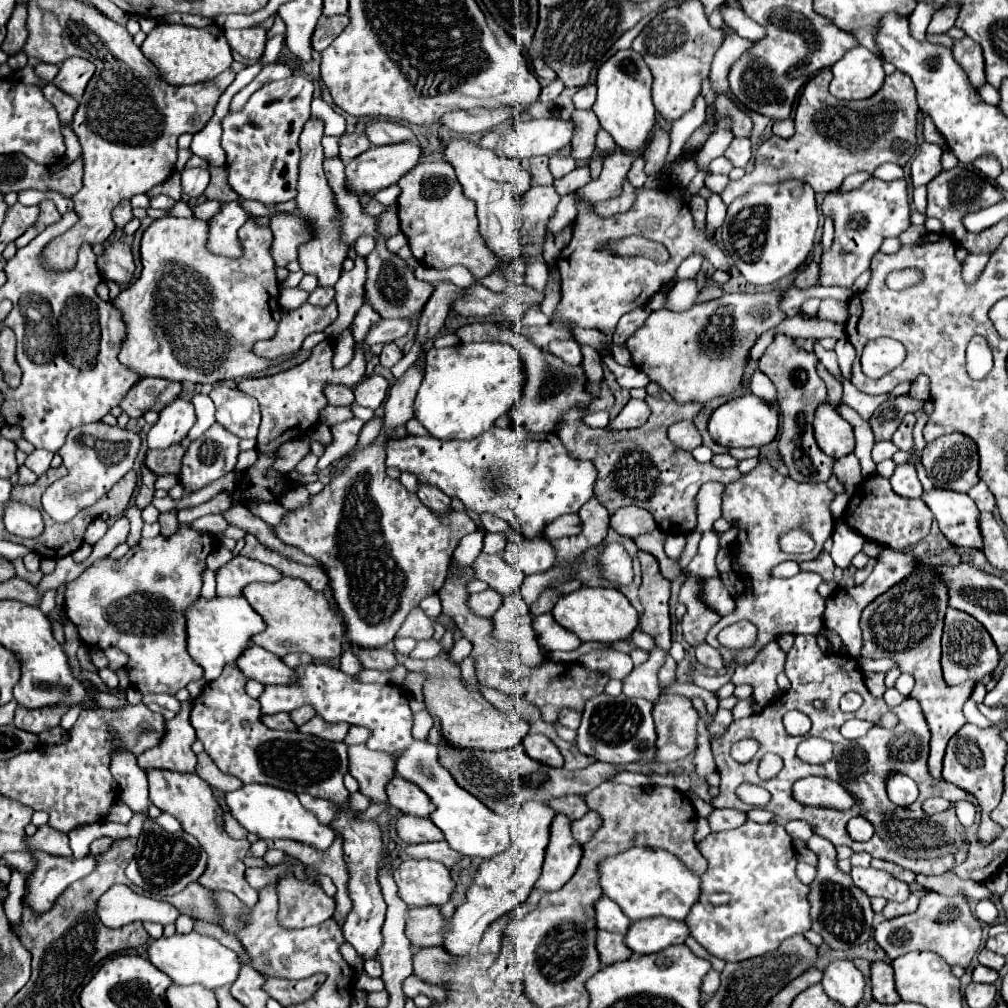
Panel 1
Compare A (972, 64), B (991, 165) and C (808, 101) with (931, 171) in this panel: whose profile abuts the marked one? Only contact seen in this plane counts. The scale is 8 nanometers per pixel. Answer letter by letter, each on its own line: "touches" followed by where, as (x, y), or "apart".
A: apart
B: apart
C: touches (915, 153)

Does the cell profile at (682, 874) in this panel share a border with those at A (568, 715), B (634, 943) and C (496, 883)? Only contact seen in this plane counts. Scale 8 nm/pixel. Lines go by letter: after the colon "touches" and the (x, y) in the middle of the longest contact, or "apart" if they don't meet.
A: apart
B: touches (658, 916)
C: apart

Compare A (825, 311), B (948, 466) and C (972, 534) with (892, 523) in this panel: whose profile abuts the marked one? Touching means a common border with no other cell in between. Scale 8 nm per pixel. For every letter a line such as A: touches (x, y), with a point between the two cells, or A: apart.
A: apart
B: apart
C: touches (928, 507)

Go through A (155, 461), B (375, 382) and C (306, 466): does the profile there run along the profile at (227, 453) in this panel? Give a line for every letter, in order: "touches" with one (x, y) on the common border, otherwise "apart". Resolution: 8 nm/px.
A: touches (180, 465)
B: apart
C: apart

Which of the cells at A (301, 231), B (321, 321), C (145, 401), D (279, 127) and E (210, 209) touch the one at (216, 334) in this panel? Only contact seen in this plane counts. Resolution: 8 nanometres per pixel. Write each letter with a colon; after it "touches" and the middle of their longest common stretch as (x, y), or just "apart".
A: touches (271, 245)
B: touches (265, 339)
C: touches (163, 378)
D: apart
E: touches (201, 218)

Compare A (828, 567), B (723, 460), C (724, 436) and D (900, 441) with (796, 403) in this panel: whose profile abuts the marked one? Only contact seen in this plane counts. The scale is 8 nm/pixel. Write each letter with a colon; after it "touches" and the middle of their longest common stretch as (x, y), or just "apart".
A: apart
B: apart
C: touches (779, 419)
D: apart

